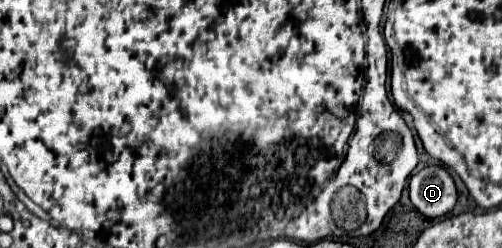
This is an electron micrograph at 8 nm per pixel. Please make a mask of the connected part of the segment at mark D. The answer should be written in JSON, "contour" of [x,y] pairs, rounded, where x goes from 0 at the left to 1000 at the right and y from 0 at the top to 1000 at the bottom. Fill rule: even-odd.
{"contour":[[[845,673],[817,722],[817,810],[849,875],[880,875],[908,827],[908,746],[896,698],[876,673]]]}

